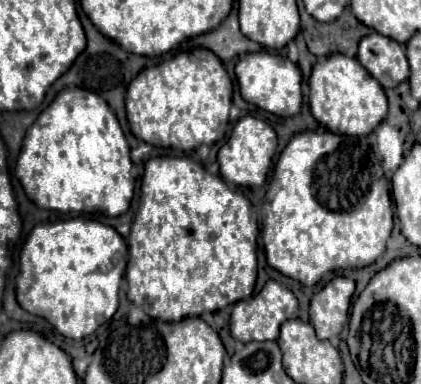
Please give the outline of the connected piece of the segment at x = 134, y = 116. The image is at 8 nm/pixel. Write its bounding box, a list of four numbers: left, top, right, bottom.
[127,48,233,150]

